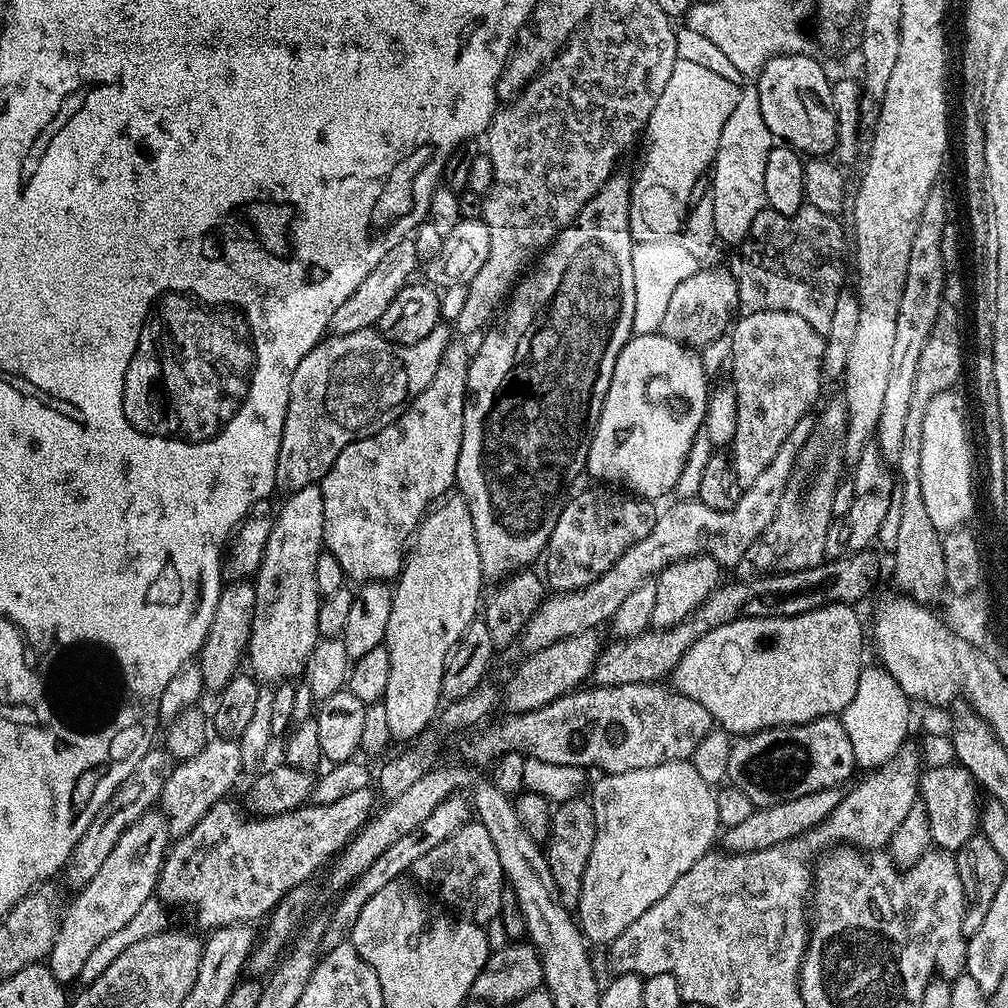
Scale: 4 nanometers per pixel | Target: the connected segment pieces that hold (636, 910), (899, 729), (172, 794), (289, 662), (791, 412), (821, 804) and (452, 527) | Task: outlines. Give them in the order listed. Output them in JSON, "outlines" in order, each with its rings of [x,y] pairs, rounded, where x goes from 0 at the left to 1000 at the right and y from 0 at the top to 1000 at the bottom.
{"outlines":[[[[686,753],[657,756],[657,760],[645,760],[637,764],[605,766],[594,772],[596,774],[588,780],[587,787],[585,787],[585,793],[589,800],[589,812],[591,813],[591,830],[589,831],[589,843],[585,843],[585,855],[581,855],[581,867],[577,871],[573,916],[580,934],[586,935],[588,938],[591,936],[602,938],[609,931],[613,931],[613,927],[617,927],[617,923],[621,923],[621,919],[625,919],[625,915],[637,911],[637,907],[641,907],[641,903],[645,903],[645,899],[649,899],[649,895],[653,895],[653,891],[657,891],[657,887],[661,887],[661,883],[665,883],[665,879],[669,879],[669,875],[673,875],[673,871],[677,871],[677,867],[681,867],[681,863],[685,863],[685,859],[688,859],[688,855],[692,855],[692,851],[707,844],[709,837],[706,836],[709,833],[711,836],[716,818],[712,812],[712,798],[707,779],[696,776],[692,764],[688,764]]],[[[876,661],[868,662],[854,662],[851,685],[847,685],[843,700],[839,700],[835,707],[839,732],[843,732],[849,760],[853,764],[874,762],[899,737],[897,725],[901,722],[902,691],[897,689],[895,681],[891,681],[889,674]]],[[[210,732],[196,749],[188,754],[178,755],[172,761],[165,780],[161,780],[158,801],[167,811],[167,823],[172,830],[186,827],[195,815],[217,794],[223,793],[226,786],[238,774],[240,769],[240,744],[230,732]]],[[[309,480],[289,489],[283,496],[286,497],[279,502],[278,509],[273,509],[262,553],[252,572],[254,604],[248,637],[244,644],[244,655],[245,658],[250,658],[249,666],[262,677],[286,677],[294,673],[290,671],[296,670],[297,667],[299,670],[310,654],[310,646],[314,635],[318,634],[315,625],[315,605],[319,592],[315,585],[315,577],[312,577],[312,562],[315,562],[315,554],[318,548],[322,547],[319,486],[316,480]]],[[[744,310],[735,313],[725,326],[725,333],[724,377],[730,382],[732,391],[732,427],[728,427],[724,455],[728,462],[728,470],[732,470],[732,482],[737,486],[748,482],[756,466],[764,462],[768,450],[772,450],[776,438],[784,435],[784,427],[788,427],[794,416],[807,408],[806,400],[813,393],[813,377],[818,376],[817,333],[810,329],[808,323],[804,323],[804,319],[792,315],[792,312],[783,310]]],[[[836,781],[820,782],[819,784],[808,784],[808,788],[796,788],[796,792],[788,792],[784,796],[750,802],[744,808],[744,812],[732,815],[732,819],[717,822],[717,844],[723,847],[728,845],[755,845],[773,837],[789,834],[805,825],[806,822],[813,820],[814,815],[835,797],[838,789],[839,786]]],[[[445,491],[438,495],[417,517],[401,563],[391,579],[387,618],[383,621],[380,637],[387,649],[387,678],[383,681],[379,696],[383,700],[387,728],[394,735],[412,735],[432,715],[433,707],[438,701],[438,673],[444,650],[477,606],[476,578],[481,578],[481,575],[480,566],[476,563],[474,538],[470,534],[470,514],[466,514],[466,506],[459,492]]]]}

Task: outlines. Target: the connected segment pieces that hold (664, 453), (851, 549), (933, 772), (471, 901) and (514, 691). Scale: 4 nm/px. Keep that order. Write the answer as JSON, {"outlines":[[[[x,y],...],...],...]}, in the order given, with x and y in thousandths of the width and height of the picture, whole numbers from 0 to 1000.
{"outlines":[[[[654,331],[628,333],[623,338],[609,359],[609,375],[605,375],[605,387],[601,391],[593,423],[585,438],[582,471],[592,472],[595,478],[618,482],[630,491],[648,498],[670,485],[673,470],[677,470],[677,462],[685,450],[685,442],[697,426],[702,402],[704,380],[698,357],[694,353],[697,352],[691,346]]],[[[872,443],[857,444],[853,453],[847,457],[846,464],[849,465],[845,468],[843,479],[847,486],[847,498],[843,498],[843,506],[839,506],[839,510],[828,513],[825,521],[819,526],[817,550],[823,556],[860,548],[866,543],[865,540],[867,540],[871,530],[871,522],[875,522],[875,518],[879,518],[879,510],[887,499],[887,489],[891,484],[886,465],[885,468],[881,465],[884,464],[882,457],[874,452]]],[[[951,757],[920,763],[913,772],[911,794],[921,809],[925,836],[930,842],[947,847],[963,829],[969,828],[974,786],[969,774]]],[[[465,815],[446,827],[442,835],[431,839],[427,847],[419,847],[407,865],[441,902],[447,903],[453,910],[483,919],[496,908],[498,887],[502,883],[498,855],[482,819],[474,815]]],[[[588,625],[569,629],[527,648],[512,663],[512,668],[498,679],[498,702],[501,707],[529,706],[563,687],[572,686],[586,672],[597,642],[596,628]]]]}

